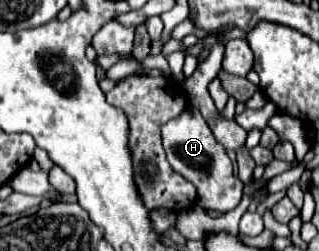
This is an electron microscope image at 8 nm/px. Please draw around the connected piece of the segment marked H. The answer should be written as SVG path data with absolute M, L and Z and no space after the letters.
M188 104L180 116L168 120L162 126L160 134L164 134L162 144L164 144L164 150L166 150L172 170L196 186L198 204L204 210L228 212L238 206L238 202L242 200L244 184L234 176L232 162L230 162L226 150L222 146L218 146L218 142L212 136L212 130L206 126L206 120L202 118L198 108Z

